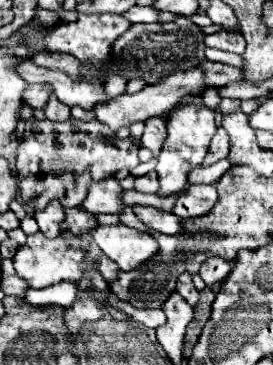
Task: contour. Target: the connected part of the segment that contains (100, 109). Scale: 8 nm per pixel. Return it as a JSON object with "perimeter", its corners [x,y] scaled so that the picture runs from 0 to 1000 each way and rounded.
{"perimeter":[[[703,181],[689,192],[659,192],[645,203],[623,203],[615,214],[557,230],[557,236],[527,236],[513,252],[498,258],[447,258],[432,268],[410,268],[403,279],[374,279],[374,285],[352,285],[337,296],[344,318],[359,334],[388,340],[403,356],[440,356],[440,351],[476,351],[491,334],[513,334],[513,329],[535,329],[549,318],[601,318],[615,312],[615,301],[659,279],[667,268],[681,263],[718,263],[718,258],[740,258],[747,252],[747,192],[725,186],[725,181]]]}

